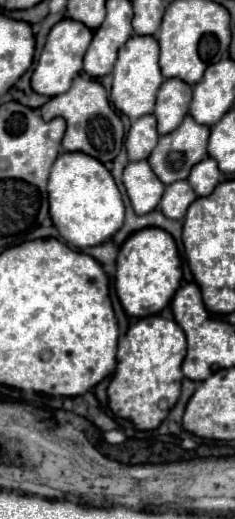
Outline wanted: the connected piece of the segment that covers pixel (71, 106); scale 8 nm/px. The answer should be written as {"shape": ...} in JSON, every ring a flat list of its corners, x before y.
{"shape":[[86,76,74,78,72,88,68,92,50,98,40,108,40,116,46,122,56,118,56,116,62,116,66,120,68,128,66,128,66,134,62,140,62,148,66,152,84,152,84,154,100,160,102,164,112,162,120,154,120,148,124,142,122,120,112,110,110,102,108,102,106,88,102,84,98,84,94,78,86,78]]}

